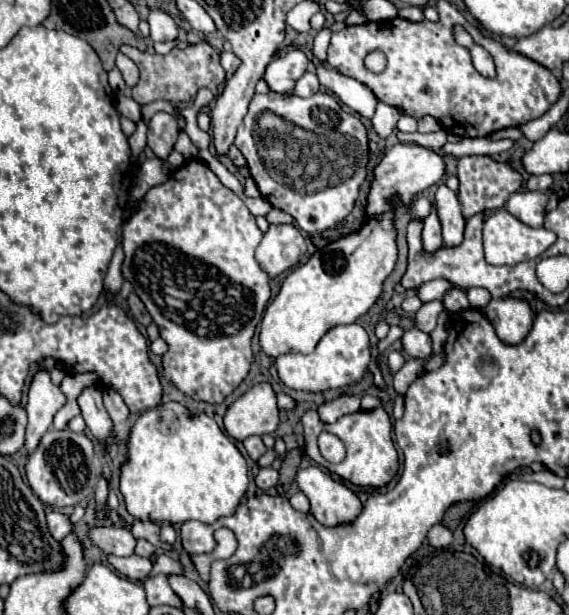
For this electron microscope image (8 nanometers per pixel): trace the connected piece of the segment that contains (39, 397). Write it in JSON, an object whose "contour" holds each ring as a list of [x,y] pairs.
{"contour":[[[39,369],[33,375],[33,381],[29,385],[27,393],[27,415],[29,415],[29,425],[27,425],[27,451],[35,449],[43,433],[51,427],[55,413],[65,405],[65,395],[57,385],[51,383],[49,371]]]}

